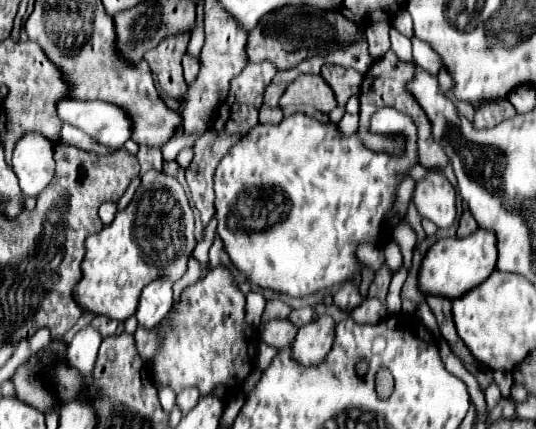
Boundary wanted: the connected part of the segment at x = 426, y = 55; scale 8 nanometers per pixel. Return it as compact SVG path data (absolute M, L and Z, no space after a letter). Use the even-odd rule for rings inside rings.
M416 37L411 39L412 42L412 55L414 62L421 65L423 69L431 74L438 73L443 62L441 58L428 43L425 43Z

